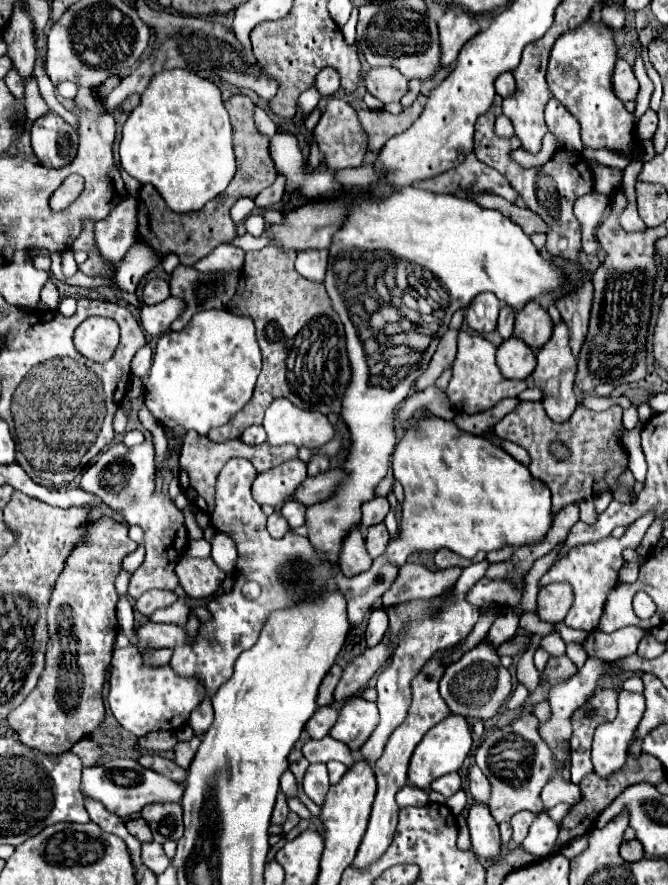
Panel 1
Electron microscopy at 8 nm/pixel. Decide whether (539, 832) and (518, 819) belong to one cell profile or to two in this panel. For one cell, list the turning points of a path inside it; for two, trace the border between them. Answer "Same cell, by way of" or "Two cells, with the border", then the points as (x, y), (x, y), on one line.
Two cells, with the border (521, 846), (522, 842), (526, 839), (526, 836), (528, 835), (529, 829), (531, 828), (531, 825), (534, 823), (534, 820), (537, 820), (538, 813)

